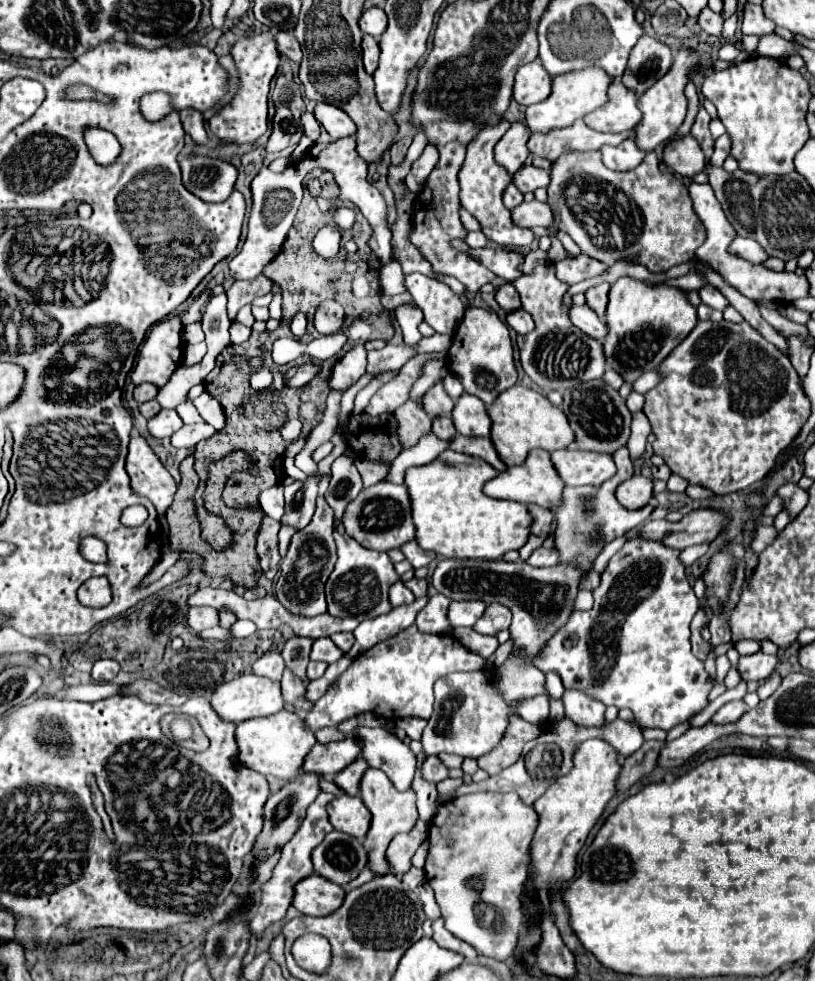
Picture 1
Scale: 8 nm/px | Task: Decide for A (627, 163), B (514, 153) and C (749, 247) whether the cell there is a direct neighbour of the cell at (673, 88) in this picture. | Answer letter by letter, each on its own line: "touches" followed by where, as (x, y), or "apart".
A: touches (638, 147)
B: apart
C: apart

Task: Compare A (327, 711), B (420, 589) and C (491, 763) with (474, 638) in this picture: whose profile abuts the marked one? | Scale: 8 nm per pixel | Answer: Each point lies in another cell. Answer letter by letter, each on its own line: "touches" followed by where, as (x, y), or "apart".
A: touches (468, 648)
B: apart
C: apart

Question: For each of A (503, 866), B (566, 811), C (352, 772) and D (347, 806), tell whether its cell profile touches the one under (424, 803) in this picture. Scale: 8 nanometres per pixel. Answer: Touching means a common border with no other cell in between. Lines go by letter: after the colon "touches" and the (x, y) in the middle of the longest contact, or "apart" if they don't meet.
A: touches (433, 814)
B: apart
C: apart
D: apart

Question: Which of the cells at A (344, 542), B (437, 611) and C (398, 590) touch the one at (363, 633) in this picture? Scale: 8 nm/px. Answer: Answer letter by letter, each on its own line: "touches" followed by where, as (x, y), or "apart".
A: touches (377, 616)
B: touches (419, 610)
C: touches (404, 604)

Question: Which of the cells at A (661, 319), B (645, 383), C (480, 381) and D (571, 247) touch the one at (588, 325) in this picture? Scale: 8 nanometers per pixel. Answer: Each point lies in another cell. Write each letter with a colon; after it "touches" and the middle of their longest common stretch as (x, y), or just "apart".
A: touches (607, 329)
B: apart
C: apart
D: apart

